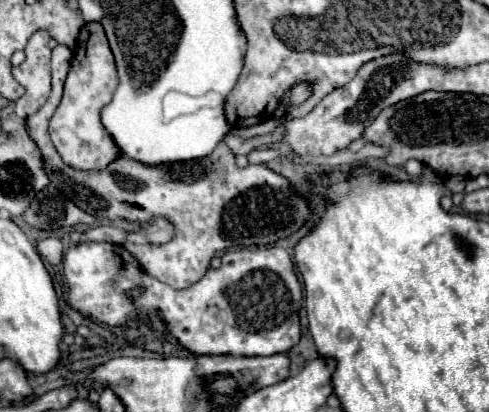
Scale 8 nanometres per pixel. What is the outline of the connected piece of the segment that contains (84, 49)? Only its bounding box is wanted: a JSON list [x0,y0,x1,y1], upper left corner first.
[49,22,121,172]

